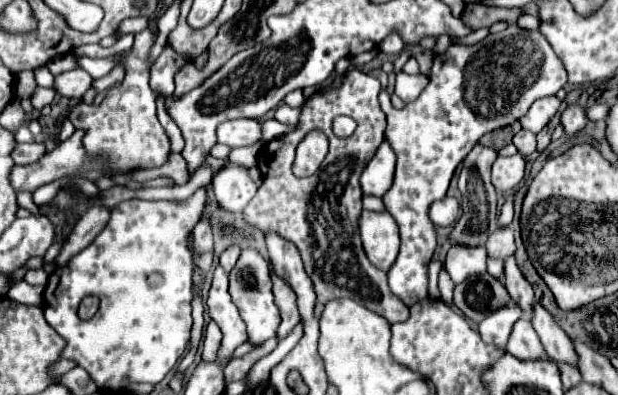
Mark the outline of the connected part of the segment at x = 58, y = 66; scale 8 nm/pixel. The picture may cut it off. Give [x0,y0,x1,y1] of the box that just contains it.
[46,52,80,74]

